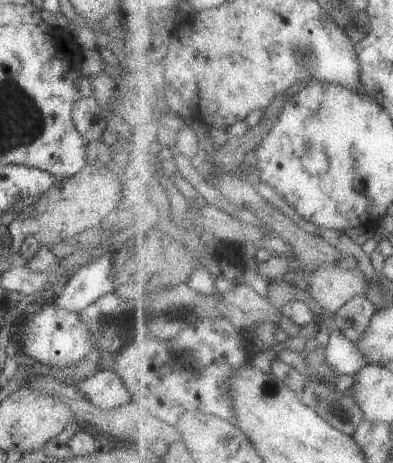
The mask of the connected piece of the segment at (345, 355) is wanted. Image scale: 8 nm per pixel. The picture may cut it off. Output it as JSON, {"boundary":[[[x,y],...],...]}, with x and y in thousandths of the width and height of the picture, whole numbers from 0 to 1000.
{"boundary":[[[845,708],[835,737],[835,780],[860,808],[903,812],[936,788],[934,769],[913,756],[908,741],[860,708]]]}

